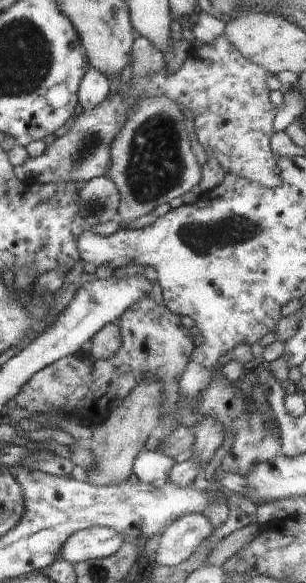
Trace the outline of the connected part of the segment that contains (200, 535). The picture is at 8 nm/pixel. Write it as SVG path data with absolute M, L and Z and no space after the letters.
M191 513L171 522L159 536L155 562L163 566L183 563L213 531L215 527L203 513Z

